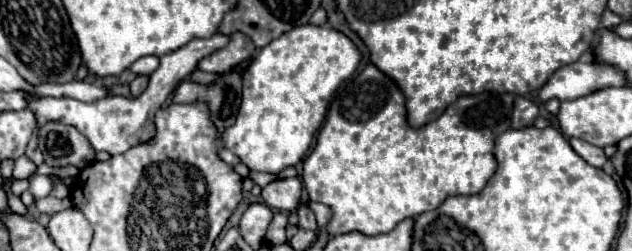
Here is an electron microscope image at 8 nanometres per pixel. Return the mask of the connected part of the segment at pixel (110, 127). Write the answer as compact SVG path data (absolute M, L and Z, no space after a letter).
M214 34L210 38L194 38L192 42L188 42L186 46L166 54L160 58L160 66L158 70L152 74L152 80L148 84L148 88L144 90L142 96L138 98L124 98L124 96L106 96L98 102L92 102L92 104L86 104L86 102L78 102L78 100L72 100L72 98L42 98L40 102L32 102L32 106L28 106L34 114L36 114L36 128L32 134L32 137L28 143L26 149L26 156L36 162L36 166L41 165L44 162L44 157L40 149L38 148L38 128L40 128L40 122L48 122L48 118L52 120L58 120L58 122L64 122L64 124L72 124L78 128L78 132L82 132L88 140L90 140L90 146L94 148L94 152L100 152L100 150L106 150L110 154L122 154L126 152L128 148L136 146L136 142L144 142L152 136L152 118L154 118L154 112L166 102L166 98L174 92L174 88L190 76L190 72L196 68L196 64L200 62L200 58L220 50L222 46L228 44L228 36L222 36L222 34Z

